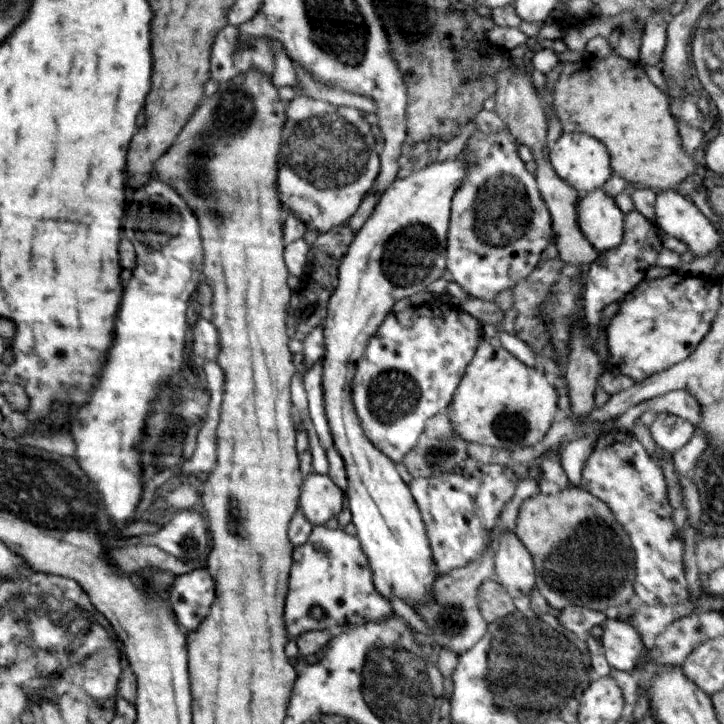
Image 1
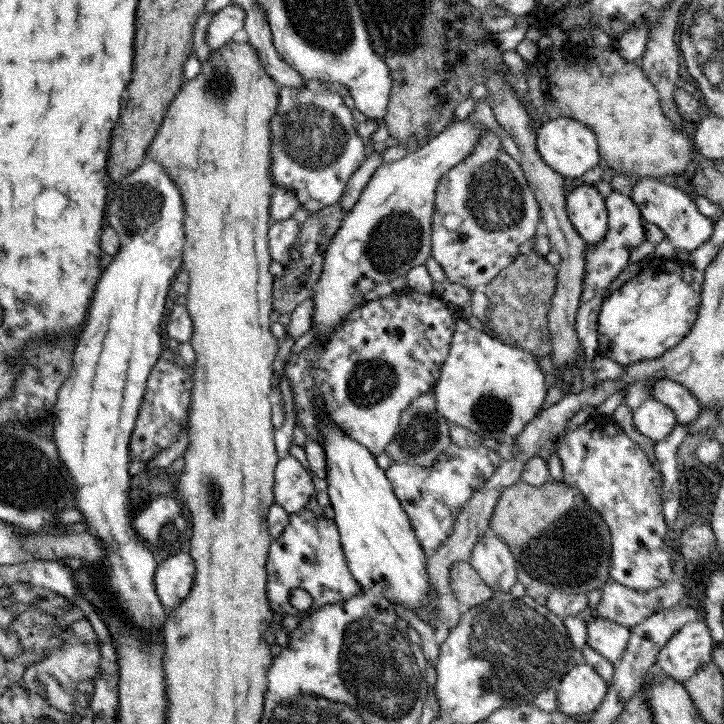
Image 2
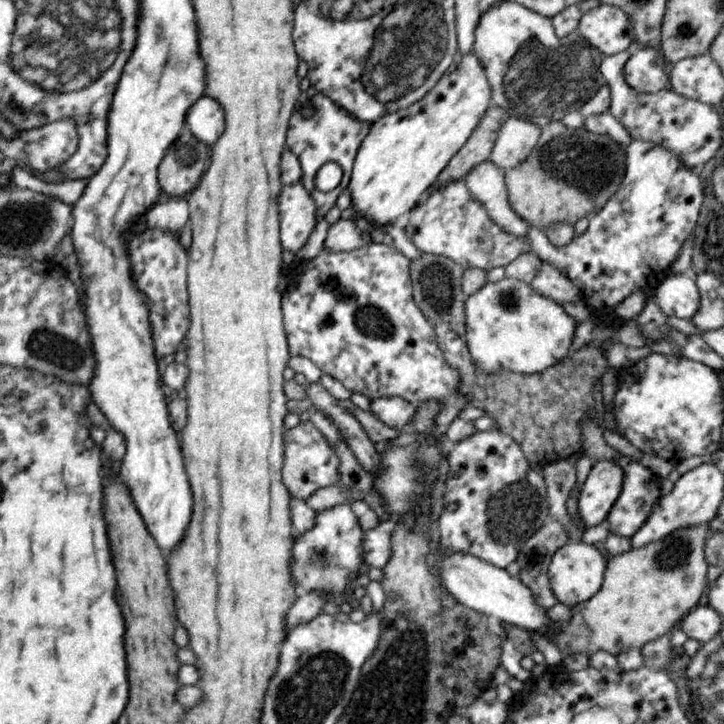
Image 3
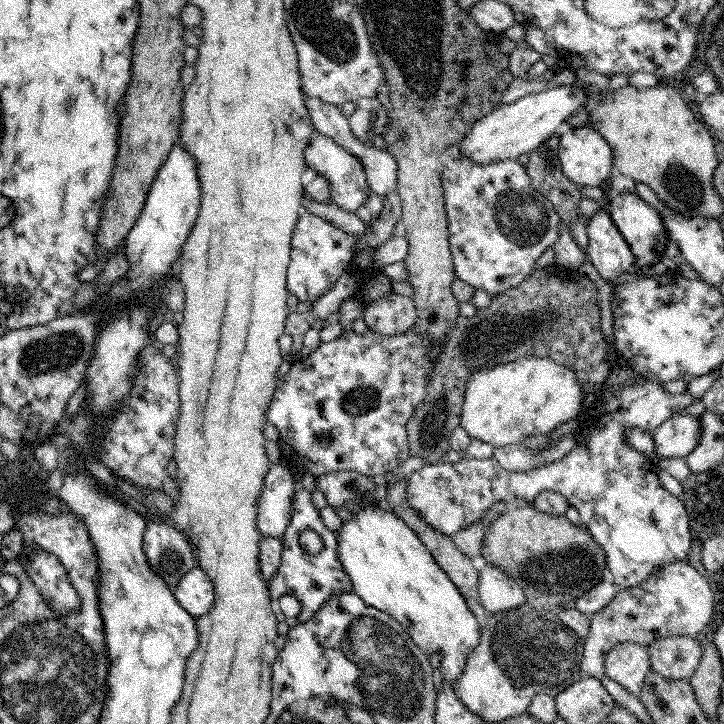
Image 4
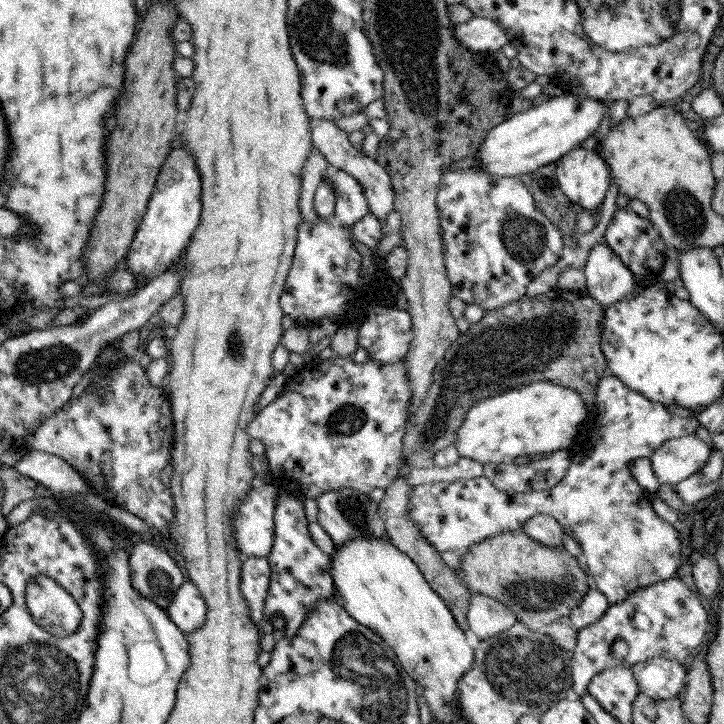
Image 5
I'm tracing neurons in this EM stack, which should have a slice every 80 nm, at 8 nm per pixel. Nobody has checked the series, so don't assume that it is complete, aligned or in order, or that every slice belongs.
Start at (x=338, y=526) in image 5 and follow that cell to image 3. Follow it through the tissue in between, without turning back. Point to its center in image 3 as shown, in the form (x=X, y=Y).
(x=347, y=234)

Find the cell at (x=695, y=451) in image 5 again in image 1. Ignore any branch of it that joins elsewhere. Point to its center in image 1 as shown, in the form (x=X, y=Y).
(x=670, y=432)

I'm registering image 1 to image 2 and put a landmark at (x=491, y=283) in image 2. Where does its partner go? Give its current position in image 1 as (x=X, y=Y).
(x=506, y=297)

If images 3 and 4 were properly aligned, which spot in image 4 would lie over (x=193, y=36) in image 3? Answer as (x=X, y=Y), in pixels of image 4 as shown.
(x=176, y=675)

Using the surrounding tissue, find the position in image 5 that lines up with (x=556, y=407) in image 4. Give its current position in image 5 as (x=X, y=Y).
(x=551, y=428)

